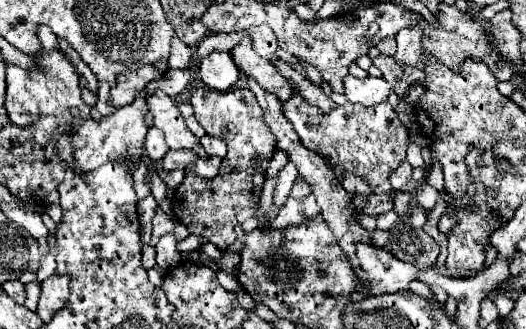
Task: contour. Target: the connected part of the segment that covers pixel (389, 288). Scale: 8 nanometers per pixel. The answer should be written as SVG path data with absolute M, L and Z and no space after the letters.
M357 245L357 259L361 261L361 267L365 269L367 279L357 283L351 295L353 301L361 301L369 295L397 293L397 291L409 289L409 283L417 279L419 269L415 265L395 259L385 249Z

